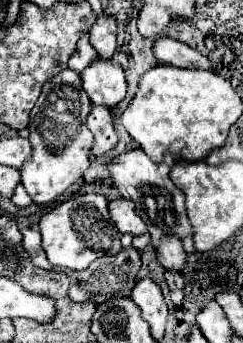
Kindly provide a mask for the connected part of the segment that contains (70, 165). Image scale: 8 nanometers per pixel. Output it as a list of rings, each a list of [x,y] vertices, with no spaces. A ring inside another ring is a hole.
[[[64,68],[54,80],[42,86],[42,94],[30,112],[30,144],[32,156],[26,166],[20,168],[22,184],[36,204],[48,204],[64,194],[90,166],[90,148],[94,142],[92,132],[86,128],[86,116],[90,114],[90,98],[82,88],[80,74]]]

